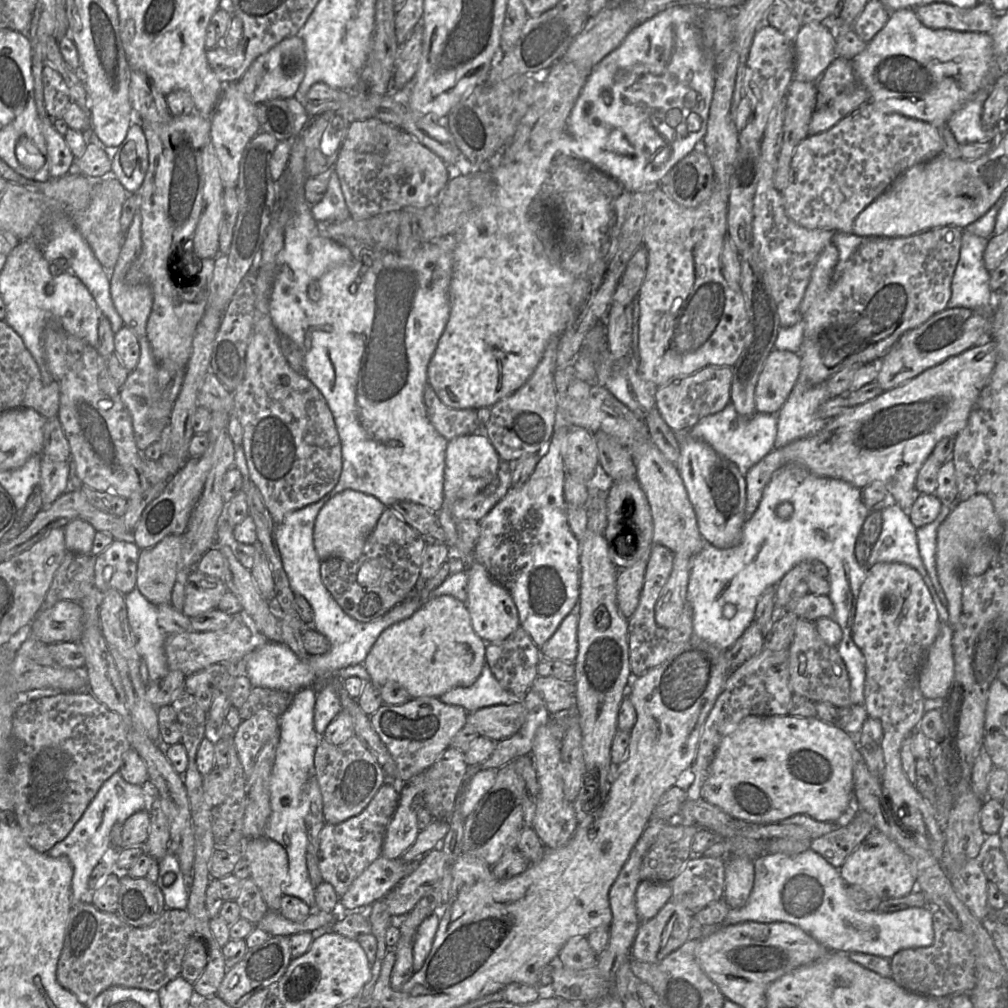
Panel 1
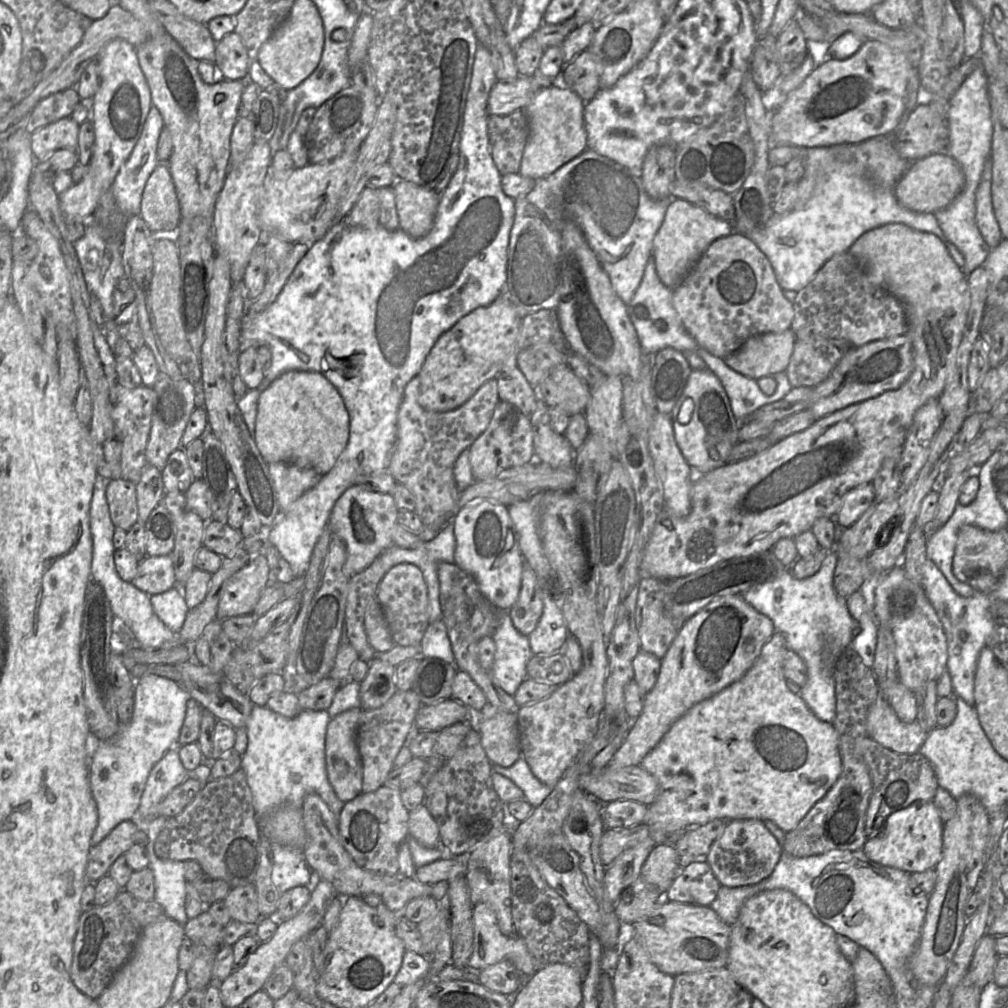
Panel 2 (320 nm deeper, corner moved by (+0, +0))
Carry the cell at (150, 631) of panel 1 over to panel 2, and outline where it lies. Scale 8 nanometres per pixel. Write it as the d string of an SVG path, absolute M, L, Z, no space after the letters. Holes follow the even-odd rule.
M176 585L163 593L150 596L155 614L169 629L178 633L190 610L186 604L181 587Z

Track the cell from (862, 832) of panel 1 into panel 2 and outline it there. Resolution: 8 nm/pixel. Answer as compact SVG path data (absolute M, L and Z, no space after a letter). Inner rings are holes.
M869 736L856 739L854 753L858 759L861 759L867 765L872 781L872 794L865 820L865 833L867 838L877 835L877 831L880 831L880 829L874 830L876 818L887 818L890 814L908 807L915 801L932 801L939 785L932 763L922 754L918 752L915 754L896 753L883 747Z

